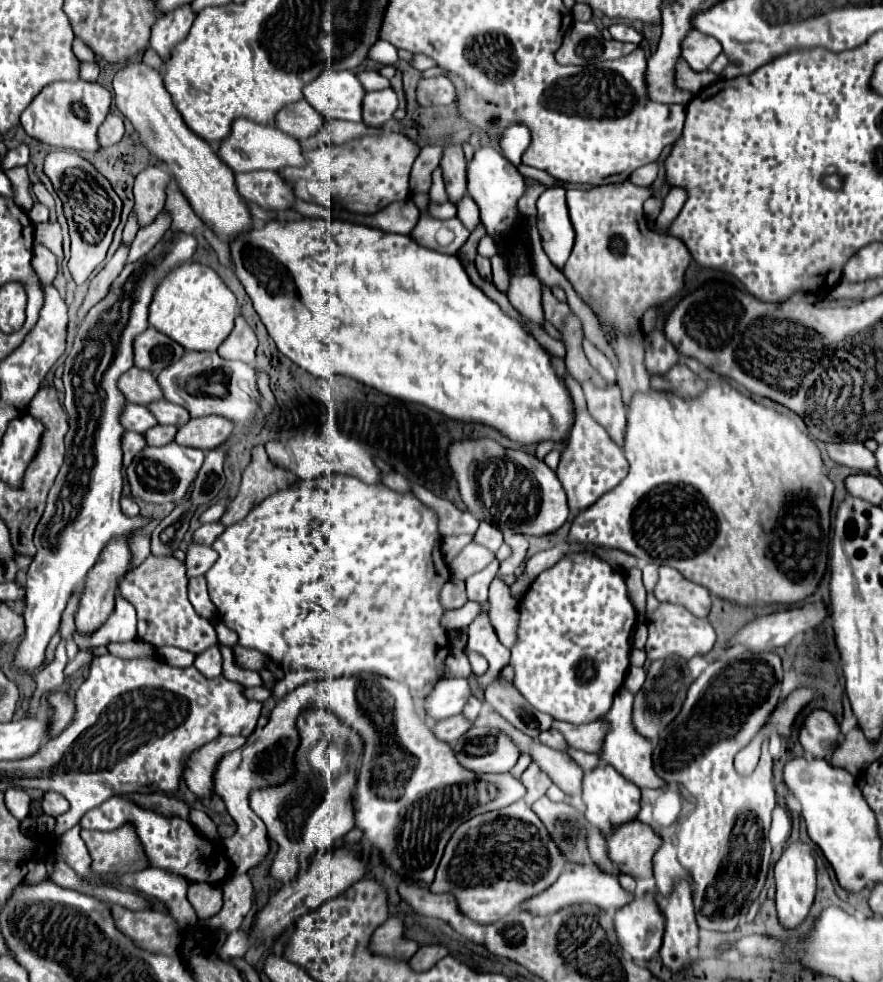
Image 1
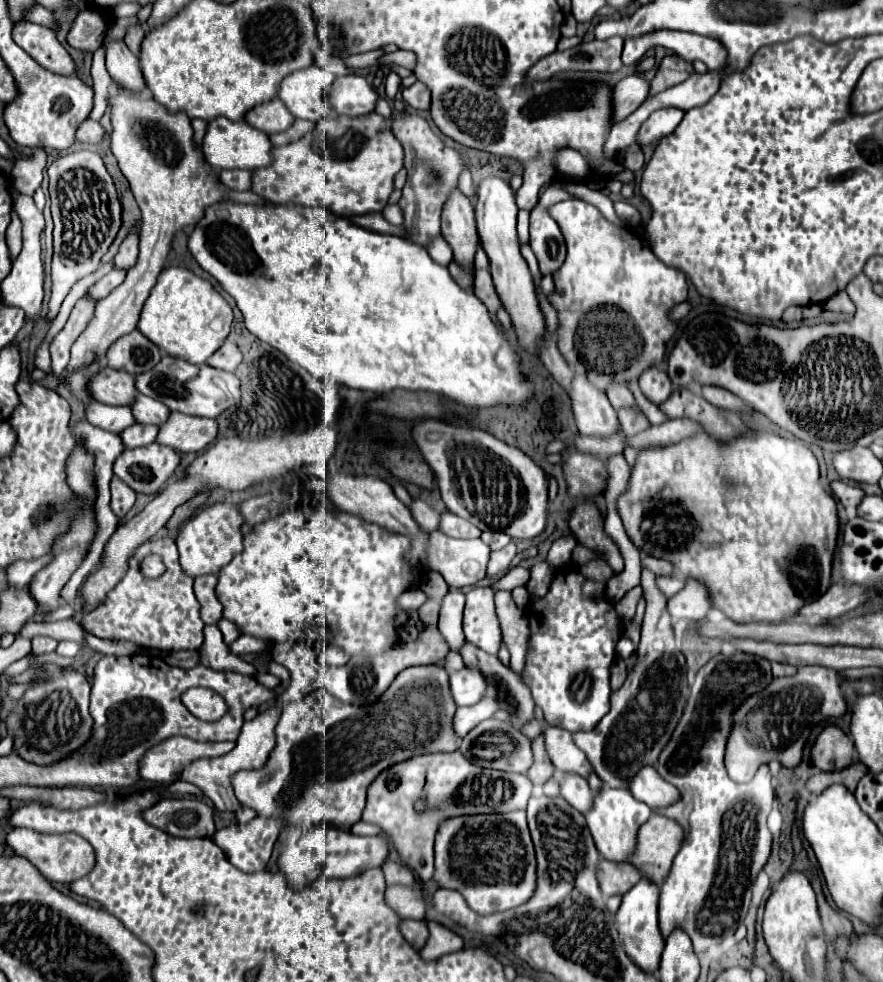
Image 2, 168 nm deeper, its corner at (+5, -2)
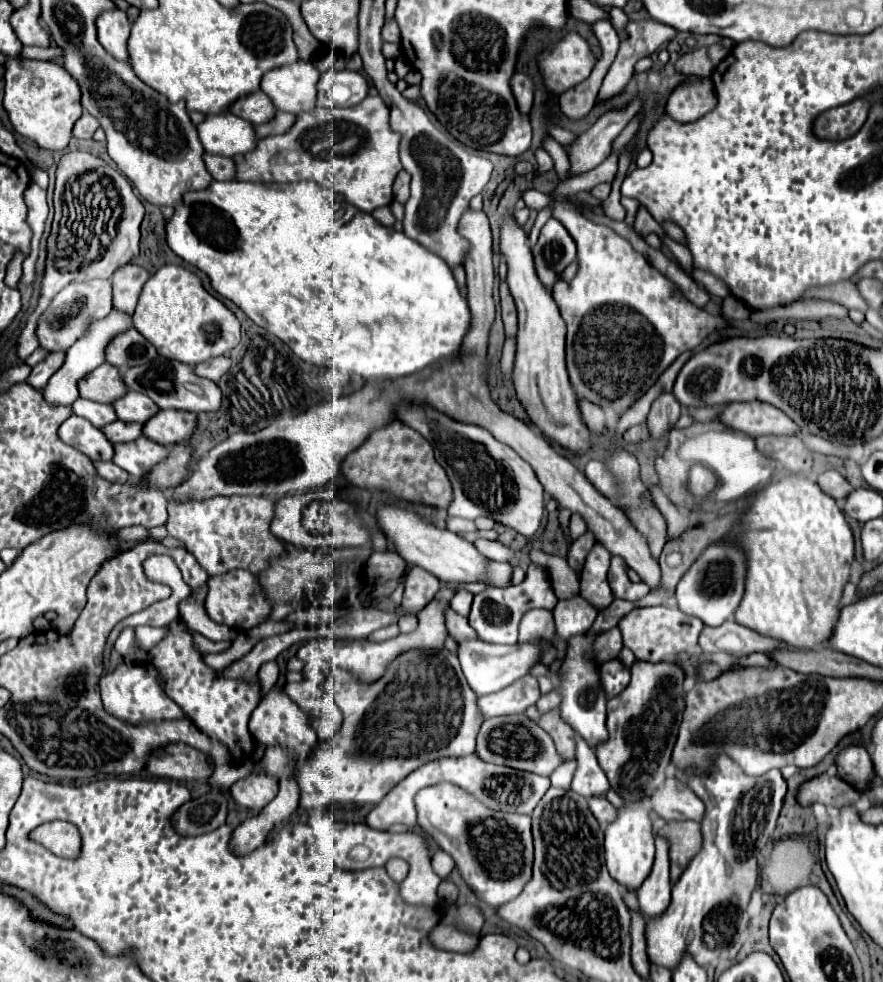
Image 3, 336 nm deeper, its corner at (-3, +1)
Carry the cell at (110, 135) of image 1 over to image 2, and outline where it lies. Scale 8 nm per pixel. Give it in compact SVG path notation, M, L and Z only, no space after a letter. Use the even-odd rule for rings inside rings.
M86 119L84 125L80 125L76 131L76 139L80 143L100 143L104 135L106 135L104 127L100 125L100 121L94 121L94 119Z

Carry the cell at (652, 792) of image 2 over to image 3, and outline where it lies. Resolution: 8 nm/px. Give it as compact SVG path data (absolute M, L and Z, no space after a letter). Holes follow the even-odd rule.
M668 778L666 784L650 796L650 802L652 810L666 822L670 820L700 822L706 810L704 802L676 778Z

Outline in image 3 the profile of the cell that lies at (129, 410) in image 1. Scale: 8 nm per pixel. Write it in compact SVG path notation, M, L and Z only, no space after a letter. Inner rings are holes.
M78 398L74 404L72 404L72 410L76 416L80 418L86 418L90 424L94 424L96 428L102 428L110 422L116 420L116 414L114 414L114 408L110 404L100 404L100 402L92 402L92 400L86 400L86 398Z

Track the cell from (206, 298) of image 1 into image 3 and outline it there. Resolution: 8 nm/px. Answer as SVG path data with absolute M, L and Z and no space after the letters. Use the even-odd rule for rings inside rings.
M162 266L148 278L132 316L134 328L156 346L158 354L184 364L198 364L226 356L240 342L240 322L214 296L210 296L196 274L182 266Z

